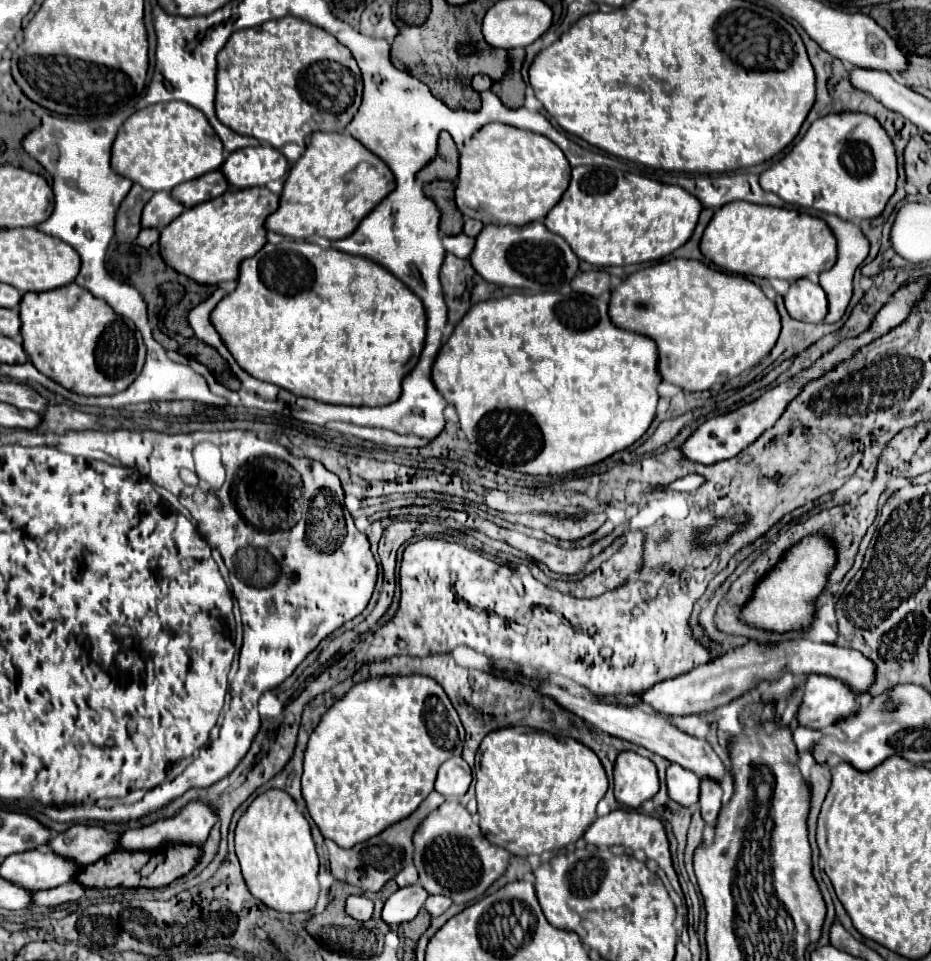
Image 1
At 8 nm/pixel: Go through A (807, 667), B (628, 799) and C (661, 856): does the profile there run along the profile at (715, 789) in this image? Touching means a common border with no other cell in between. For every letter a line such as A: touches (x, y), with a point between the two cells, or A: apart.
A: apart
B: apart
C: apart

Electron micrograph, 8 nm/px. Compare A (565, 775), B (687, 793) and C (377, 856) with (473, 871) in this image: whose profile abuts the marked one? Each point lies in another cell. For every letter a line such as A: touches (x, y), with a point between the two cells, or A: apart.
A: touches (493, 843)
B: apart
C: touches (417, 826)

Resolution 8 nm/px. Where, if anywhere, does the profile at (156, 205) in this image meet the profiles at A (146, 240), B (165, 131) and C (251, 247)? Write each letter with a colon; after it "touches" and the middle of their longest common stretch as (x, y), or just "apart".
A: touches (151, 227)
B: touches (162, 190)
C: touches (171, 220)

